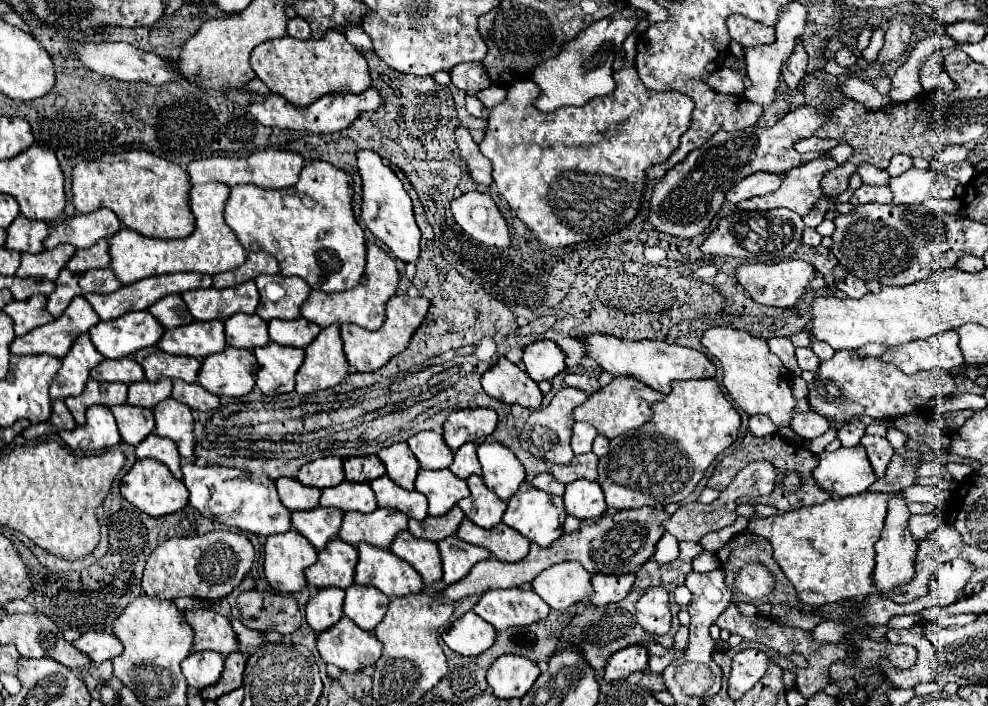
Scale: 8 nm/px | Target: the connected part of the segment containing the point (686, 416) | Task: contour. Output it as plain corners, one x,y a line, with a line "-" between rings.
714,379
674,381
672,393
654,403
652,411
654,415
646,425
612,439
610,451
600,457
596,481
612,509
682,503
710,463
738,437
740,415

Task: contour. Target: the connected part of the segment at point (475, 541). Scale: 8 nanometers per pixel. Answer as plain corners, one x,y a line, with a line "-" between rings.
464,519
460,523
458,537
466,543
488,549
492,555
496,555
496,559
508,561
508,563
524,559
530,545
530,541
524,535
520,535
518,531
514,531
504,523
498,523
492,529
482,529
474,525
470,519

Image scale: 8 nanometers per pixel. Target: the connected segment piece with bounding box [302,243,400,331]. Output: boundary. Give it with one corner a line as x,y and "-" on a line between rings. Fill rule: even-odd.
368,243
368,251
366,251
366,271
360,279
360,283
350,289
350,291
342,291
342,293
324,293
324,291
312,291
308,301
302,305
302,317
320,325
322,329
332,325
332,323
354,323
362,329
368,331
376,331
382,327
386,315
386,303
388,299
396,293
398,283
400,283
400,275
396,269
394,259
382,251
378,245

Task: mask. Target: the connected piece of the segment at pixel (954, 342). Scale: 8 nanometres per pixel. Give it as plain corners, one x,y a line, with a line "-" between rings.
944,331
928,339
916,339
908,345
892,347
882,355
882,361
896,365
900,371
908,375
928,369
954,371
960,365
964,365
956,331

